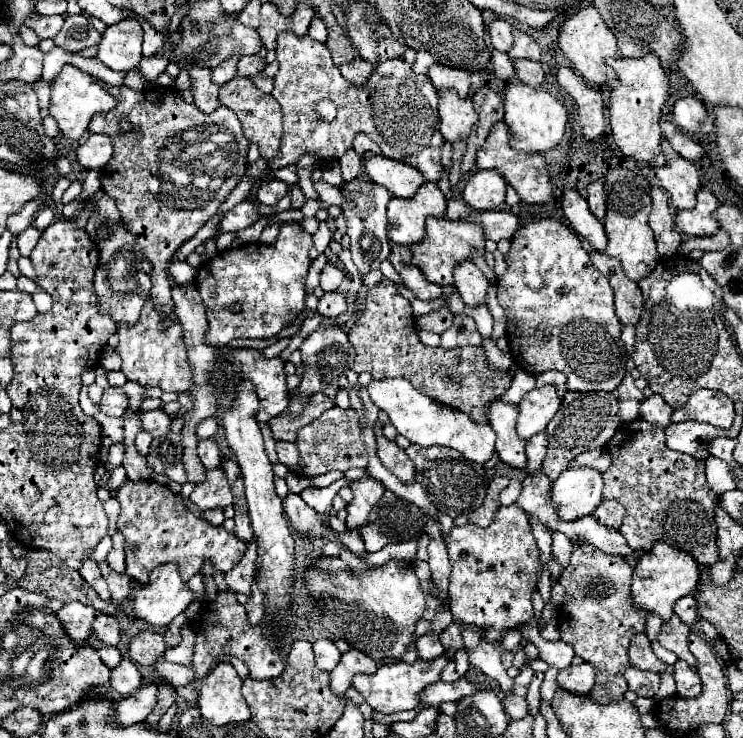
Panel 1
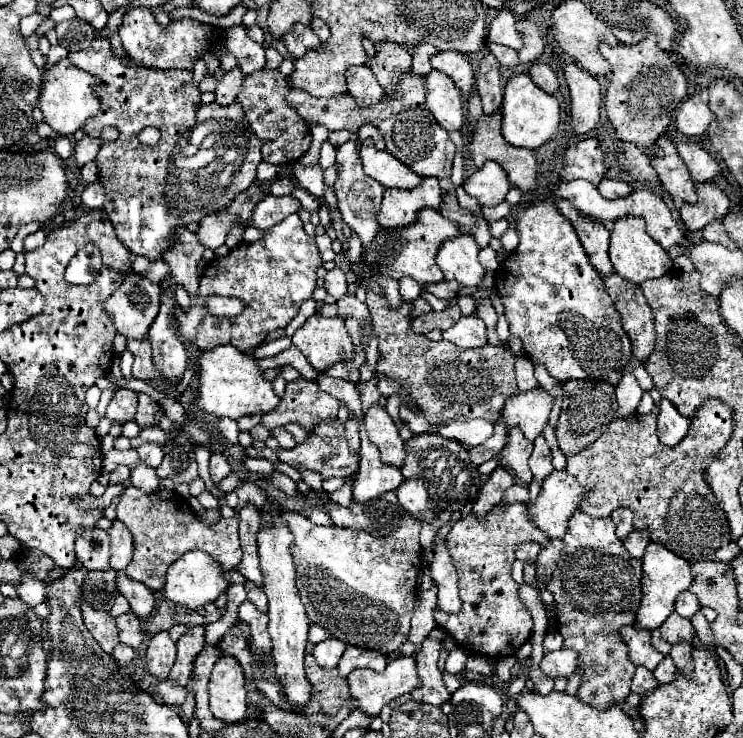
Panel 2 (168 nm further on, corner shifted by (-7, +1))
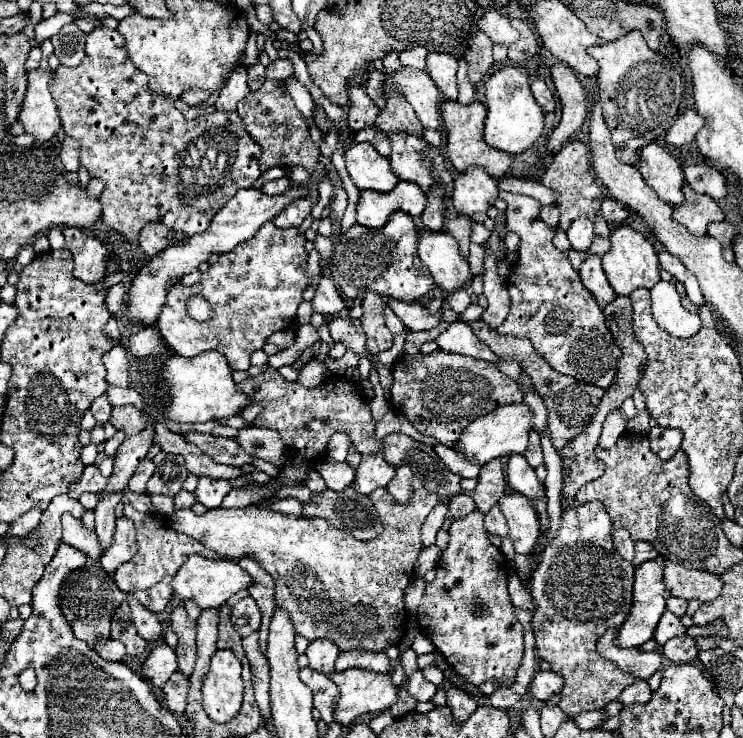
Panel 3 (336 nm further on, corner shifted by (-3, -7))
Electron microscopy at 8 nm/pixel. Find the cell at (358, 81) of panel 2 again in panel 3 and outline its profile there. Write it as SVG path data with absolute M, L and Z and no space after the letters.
M350 86L348 88L348 100L350 100L350 108L348 108L348 126L352 130L362 130L374 124L380 108L374 104L374 100L368 96L364 86Z

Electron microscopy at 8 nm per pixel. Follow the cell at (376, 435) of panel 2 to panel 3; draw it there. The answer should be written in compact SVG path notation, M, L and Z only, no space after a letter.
M268 368L266 372L240 382L238 390L248 394L252 402L264 406L262 414L254 420L254 426L278 430L290 450L295 448L310 460L316 460L320 454L324 454L334 432L346 432L362 454L384 454L384 444L374 432L376 424L370 404L362 394L358 394L358 386L354 388L354 384L348 380L332 376L322 382L322 388L306 388L298 382L286 382L276 368Z

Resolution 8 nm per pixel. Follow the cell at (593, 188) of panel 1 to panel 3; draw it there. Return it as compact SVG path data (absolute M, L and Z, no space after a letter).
M604 198L604 202L602 202L602 214L604 214L604 218L606 218L608 224L622 224L630 216L628 208L622 206L618 200L612 200L612 198Z

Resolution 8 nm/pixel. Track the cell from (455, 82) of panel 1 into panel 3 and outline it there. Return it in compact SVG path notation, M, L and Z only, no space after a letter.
M428 54L426 58L426 72L432 76L440 92L448 100L458 98L458 86L456 86L456 70L458 70L458 60L452 54Z

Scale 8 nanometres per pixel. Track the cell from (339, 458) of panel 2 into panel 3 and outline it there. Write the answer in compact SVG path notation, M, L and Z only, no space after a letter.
M184 430L182 432L188 442L196 444L206 456L210 456L218 464L228 464L228 466L246 466L254 464L254 456L246 454L234 438L218 438L212 434L202 434L196 430Z

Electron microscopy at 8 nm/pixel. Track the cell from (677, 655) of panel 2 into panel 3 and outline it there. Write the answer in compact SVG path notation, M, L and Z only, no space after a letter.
M680 636L680 638L672 638L664 644L662 648L664 656L670 660L688 660L694 658L698 654L696 650L696 642L690 636Z

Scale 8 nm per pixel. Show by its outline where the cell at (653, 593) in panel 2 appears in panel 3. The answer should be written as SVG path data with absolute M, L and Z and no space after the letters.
M658 560L640 564L634 574L634 604L632 604L628 620L620 626L620 636L616 638L616 644L620 648L634 648L634 646L642 646L646 640L650 640L660 622L660 616L666 610L666 600L670 596L672 594L664 584L664 566Z

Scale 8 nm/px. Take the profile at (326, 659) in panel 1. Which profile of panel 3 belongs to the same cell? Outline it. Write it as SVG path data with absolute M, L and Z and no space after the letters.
M314 640L314 642L310 642L310 646L306 650L310 668L324 672L324 674L334 672L334 662L336 662L338 654L340 654L338 646L330 640Z

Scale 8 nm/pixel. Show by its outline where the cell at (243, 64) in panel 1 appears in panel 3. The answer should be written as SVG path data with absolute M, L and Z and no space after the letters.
M274 60L274 62L270 62L268 64L268 68L266 68L266 76L268 78L274 78L274 80L286 80L288 76L292 76L294 74L294 68L292 68L292 62L290 60Z

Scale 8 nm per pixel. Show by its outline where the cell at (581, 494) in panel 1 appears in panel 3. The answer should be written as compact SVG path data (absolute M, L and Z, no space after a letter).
M506 494L500 498L502 514L510 528L510 540L518 554L532 554L540 536L540 516L532 500L520 494Z

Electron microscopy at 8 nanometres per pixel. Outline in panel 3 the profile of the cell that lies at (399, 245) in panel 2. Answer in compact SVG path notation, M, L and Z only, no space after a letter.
M394 212L384 228L364 228L354 224L346 234L340 234L340 242L334 246L334 258L330 262L332 278L338 290L348 298L360 298L364 292L376 292L380 296L400 298L404 302L426 296L434 284L430 271L422 264L417 253L420 222L404 212Z

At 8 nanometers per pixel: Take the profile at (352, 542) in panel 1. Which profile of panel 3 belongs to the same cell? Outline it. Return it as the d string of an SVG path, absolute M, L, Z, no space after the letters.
M294 498L278 500L278 502L274 502L274 504L266 506L266 508L274 510L274 512L280 512L280 514L294 514L294 516L302 518L302 504L298 500L294 500Z

